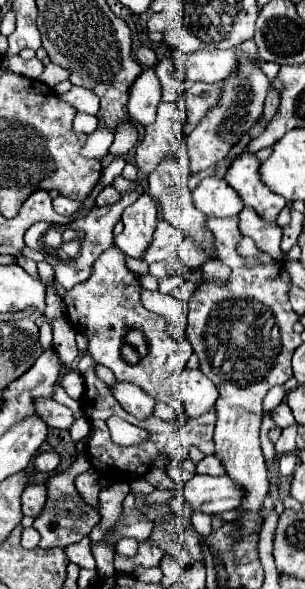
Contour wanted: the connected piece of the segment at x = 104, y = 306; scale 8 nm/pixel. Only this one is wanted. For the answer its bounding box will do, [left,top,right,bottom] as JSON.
[44,247,192,421]

